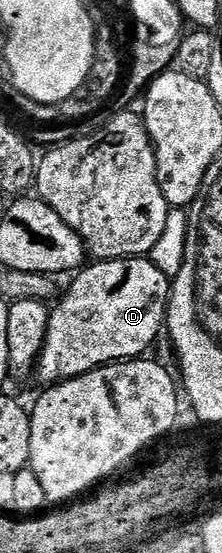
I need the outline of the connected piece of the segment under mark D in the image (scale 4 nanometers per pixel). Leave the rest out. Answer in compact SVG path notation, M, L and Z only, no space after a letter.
M145 256L97 260L92 264L76 271L74 278L77 279L70 284L65 295L60 295L61 303L52 307L45 343L35 367L36 377L41 377L45 384L66 382L100 366L108 366L110 362L140 358L160 334L162 337L167 322L171 279Z

